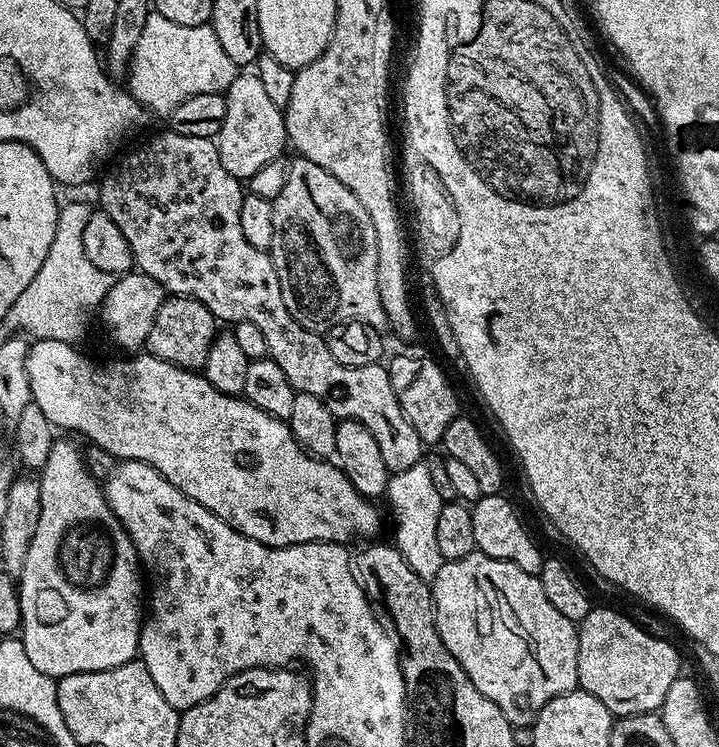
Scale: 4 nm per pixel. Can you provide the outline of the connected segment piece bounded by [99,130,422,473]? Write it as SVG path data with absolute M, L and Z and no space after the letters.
M163 131L150 137L145 144L138 145L133 152L125 151L103 173L104 181L103 176L99 181L99 207L110 214L110 218L114 218L126 242L130 242L135 267L150 274L154 282L164 287L165 293L189 296L202 302L206 310L214 313L217 321L224 323L225 320L228 323L225 325L235 326L243 320L254 322L254 326L258 326L258 331L266 338L268 356L278 362L278 366L282 366L282 374L290 378L292 389L296 393L314 394L314 398L322 398L337 421L360 420L362 426L366 426L366 430L378 438L378 447L382 450L382 458L389 473L410 470L410 466L421 463L420 439L418 434L414 434L414 426L410 426L406 414L402 414L398 398L394 398L394 386L390 386L387 367L383 363L342 366L342 362L330 354L323 335L306 330L306 326L299 324L290 310L286 310L286 302L282 302L282 286L278 286L278 270L274 270L271 255L250 246L250 242L246 242L242 235L238 213L242 210L242 198L246 192L241 181L230 174L226 166L222 166L216 140L186 138L186 134Z

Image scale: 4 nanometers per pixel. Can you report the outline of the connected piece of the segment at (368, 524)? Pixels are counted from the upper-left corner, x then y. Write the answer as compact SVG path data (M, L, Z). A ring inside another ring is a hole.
M32 340L28 345L26 374L30 377L32 403L38 406L38 410L42 410L42 414L46 414L46 418L50 418L53 429L65 428L68 432L77 432L78 435L85 436L90 443L97 444L102 451L116 456L117 461L137 460L143 464L149 464L178 490L182 490L182 494L186 494L194 502L206 506L206 510L210 510L218 518L222 518L222 522L226 522L235 532L240 532L246 538L257 540L271 548L289 548L295 544L343 544L348 546L351 545L351 540L368 542L379 537L376 535L380 532L380 512L372 505L375 503L369 497L360 494L348 481L344 471L335 463L310 455L294 438L294 434L288 429L285 421L258 410L258 406L254 406L240 396L222 394L222 390L215 388L199 371L179 368L170 362L147 354L132 354L124 358L128 360L108 360L105 364L99 364L98 361L83 356L79 352L80 350L75 344L50 342L49 340Z

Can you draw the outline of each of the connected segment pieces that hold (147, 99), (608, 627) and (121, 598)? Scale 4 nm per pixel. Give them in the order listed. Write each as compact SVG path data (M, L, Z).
M149 14L142 30L142 38L138 38L138 46L132 55L132 67L128 70L126 88L149 113L156 115L157 112L160 118L164 118L179 104L186 102L186 98L194 98L194 94L227 92L237 75L238 66L227 56L226 50L222 50L218 34L214 34L211 23L202 26L178 26L178 22L170 22L170 18Z
M593 607L590 614L578 624L578 685L590 693L613 717L643 716L655 713L664 705L666 690L681 675L680 656L672 644L651 636L644 628L639 628L628 616L615 612L612 608Z
M68 438L57 439L50 450L50 458L46 458L46 466L39 473L38 479L42 490L42 518L38 518L38 530L34 530L34 542L30 542L30 550L26 554L24 569L18 575L20 590L20 605L22 606L22 639L26 658L42 674L59 678L78 674L79 672L97 672L98 670L114 670L114 666L122 666L126 662L137 659L140 651L140 626L146 615L146 584L142 579L140 556L136 552L130 534L122 526L122 522L112 513L108 499L104 496L101 481L95 480L88 473L80 452L71 444Z

